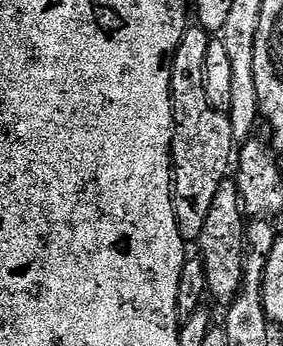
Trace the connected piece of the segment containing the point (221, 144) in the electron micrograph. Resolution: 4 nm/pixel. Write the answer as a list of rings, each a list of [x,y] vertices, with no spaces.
[[[198,25],[188,26],[187,32],[181,37],[181,41],[177,45],[175,54],[170,56],[169,59],[169,72],[171,74],[171,109],[175,113],[175,132],[171,138],[171,166],[173,168],[173,198],[175,201],[175,219],[179,223],[179,233],[183,236],[184,240],[195,241],[198,240],[199,234],[203,231],[203,226],[205,225],[205,217],[209,213],[209,205],[213,201],[213,197],[221,189],[221,183],[219,183],[219,174],[223,171],[223,166],[227,163],[227,158],[232,158],[233,147],[231,151],[231,146],[233,146],[233,140],[231,138],[231,124],[232,120],[228,118],[226,114],[218,112],[215,108],[212,96],[209,94],[208,88],[207,91],[203,88],[203,74],[208,74],[209,71],[209,56],[213,51],[213,39],[208,31],[203,27]]]

